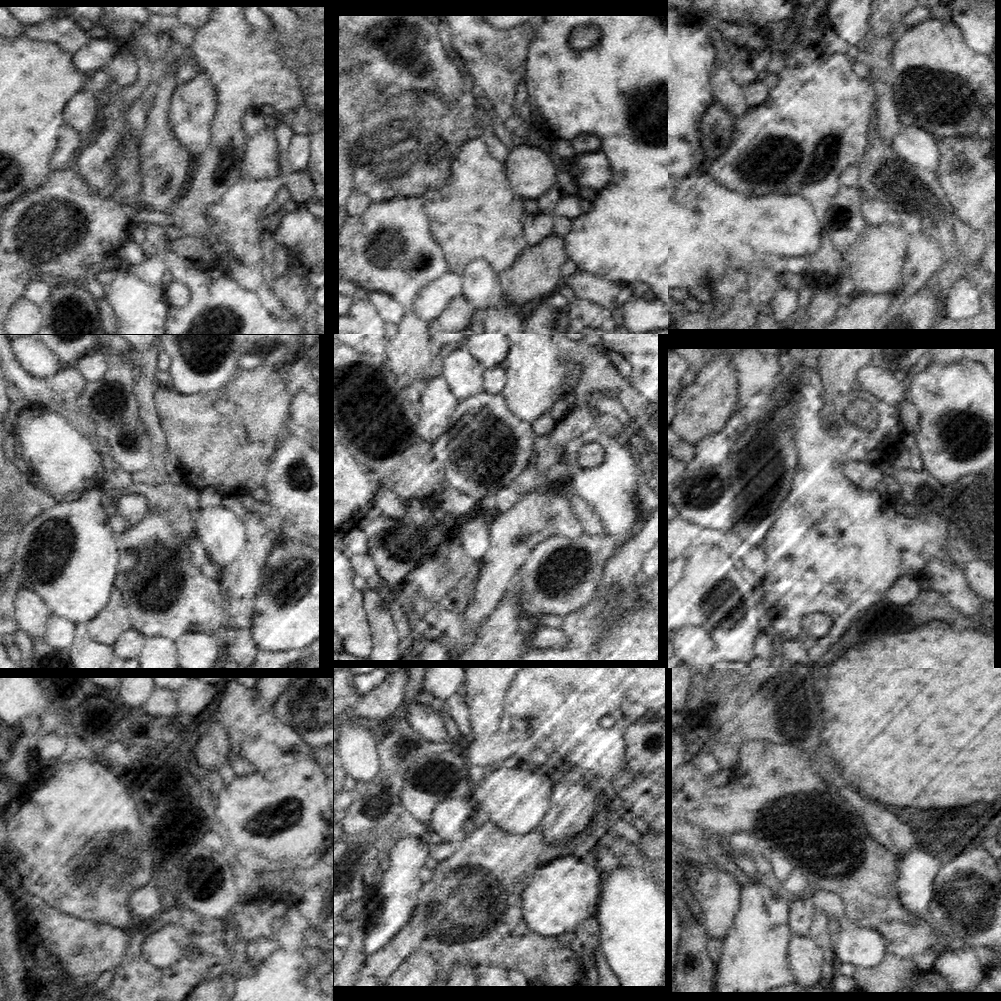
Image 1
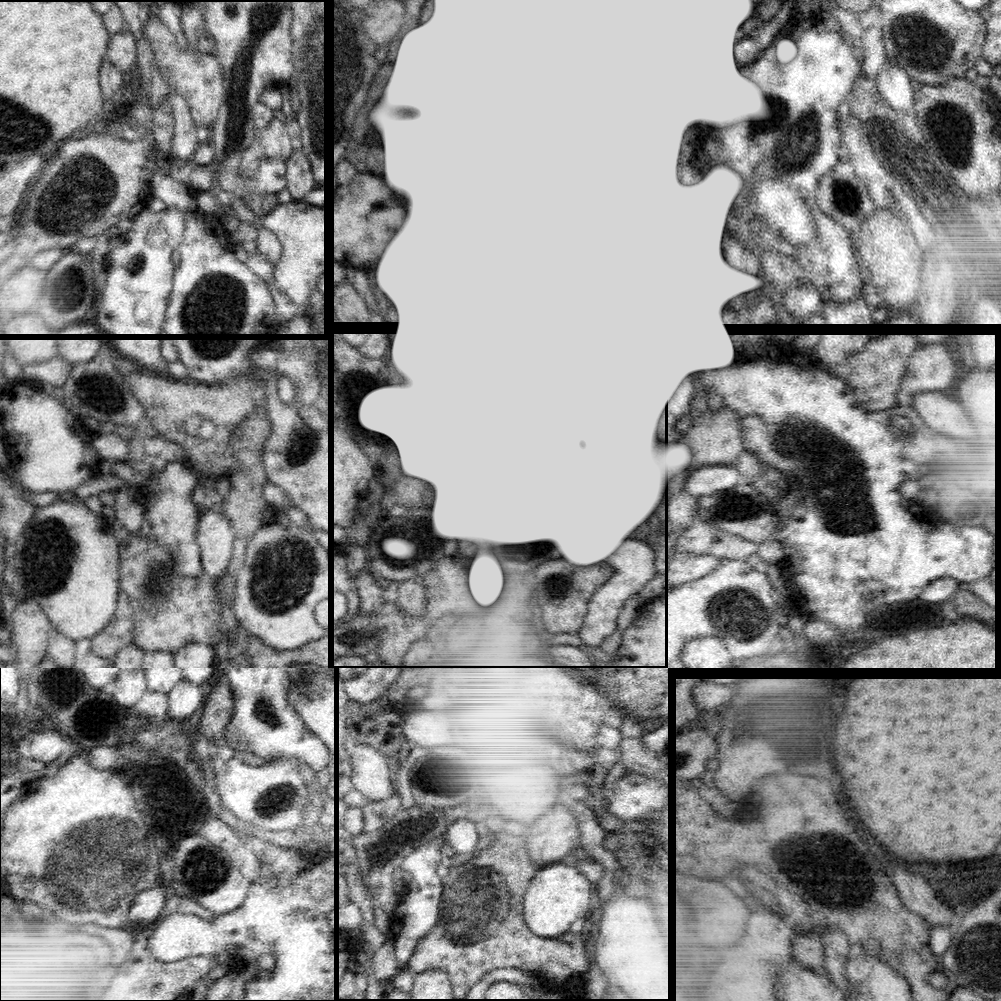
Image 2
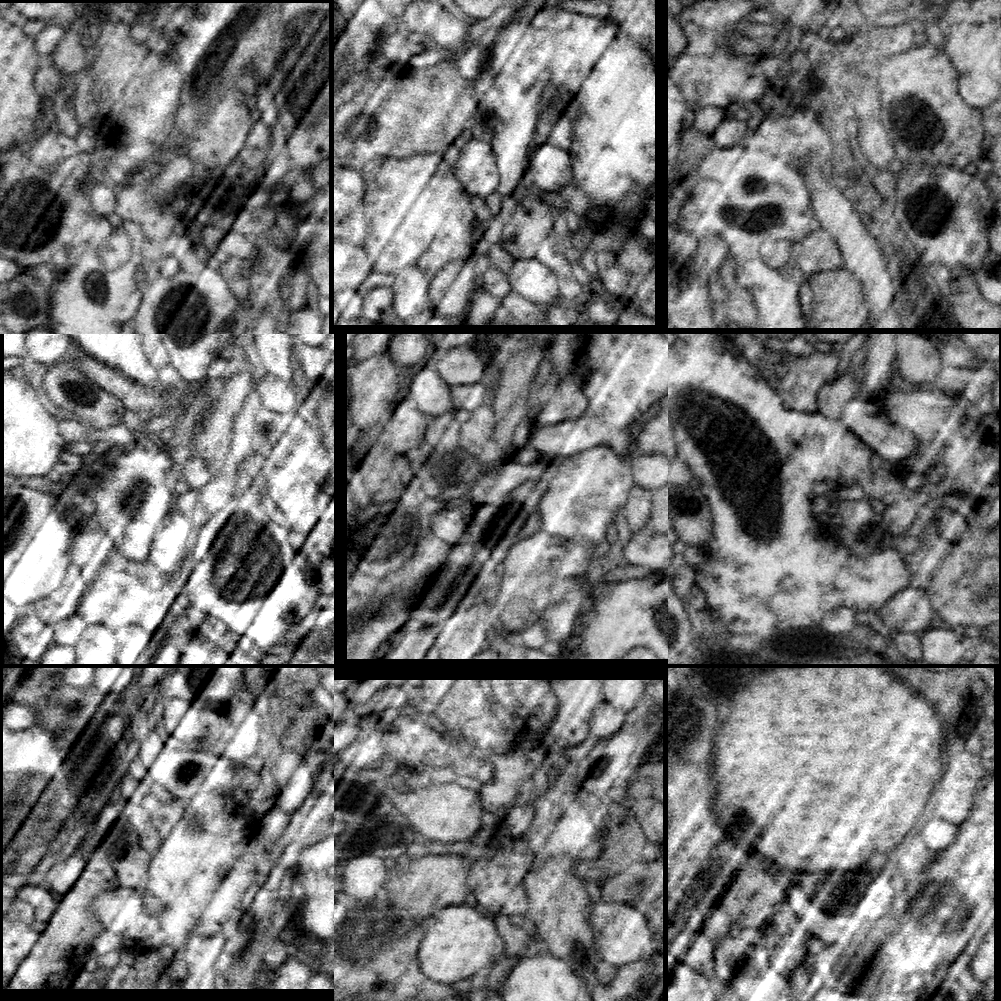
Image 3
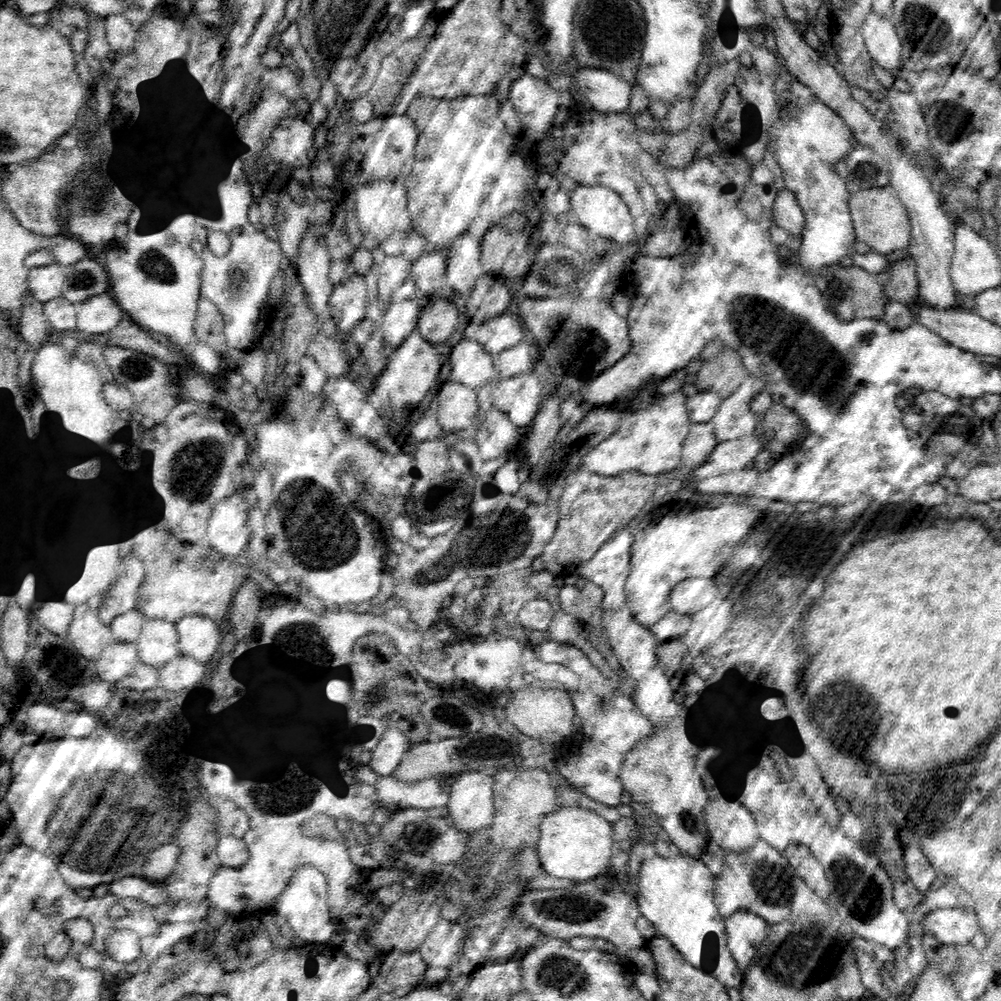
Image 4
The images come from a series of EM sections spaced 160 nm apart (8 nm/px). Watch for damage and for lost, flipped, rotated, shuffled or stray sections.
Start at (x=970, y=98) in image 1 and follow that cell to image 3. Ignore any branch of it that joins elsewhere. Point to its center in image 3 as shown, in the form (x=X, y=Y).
(x=921, y=107)

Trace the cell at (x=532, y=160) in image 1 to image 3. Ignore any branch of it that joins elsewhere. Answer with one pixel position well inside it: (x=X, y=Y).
(x=478, y=172)

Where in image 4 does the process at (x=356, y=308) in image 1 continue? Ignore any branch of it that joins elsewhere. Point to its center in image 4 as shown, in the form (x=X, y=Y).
(x=348, y=304)

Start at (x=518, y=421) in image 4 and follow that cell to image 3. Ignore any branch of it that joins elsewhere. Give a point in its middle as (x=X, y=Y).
(x=477, y=435)

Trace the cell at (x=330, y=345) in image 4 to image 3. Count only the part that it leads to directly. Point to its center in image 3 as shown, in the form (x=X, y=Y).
(x=278, y=396)

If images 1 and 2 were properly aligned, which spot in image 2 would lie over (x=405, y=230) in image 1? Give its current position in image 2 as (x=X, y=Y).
(x=387, y=206)

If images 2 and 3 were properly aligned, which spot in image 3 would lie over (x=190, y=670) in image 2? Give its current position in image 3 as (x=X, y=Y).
(x=127, y=647)

